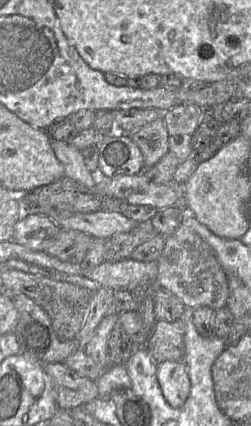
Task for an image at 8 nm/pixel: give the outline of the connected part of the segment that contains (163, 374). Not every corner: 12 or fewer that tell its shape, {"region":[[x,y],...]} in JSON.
{"region":[[183,361],[157,364],[166,402],[180,408],[190,393]]}

